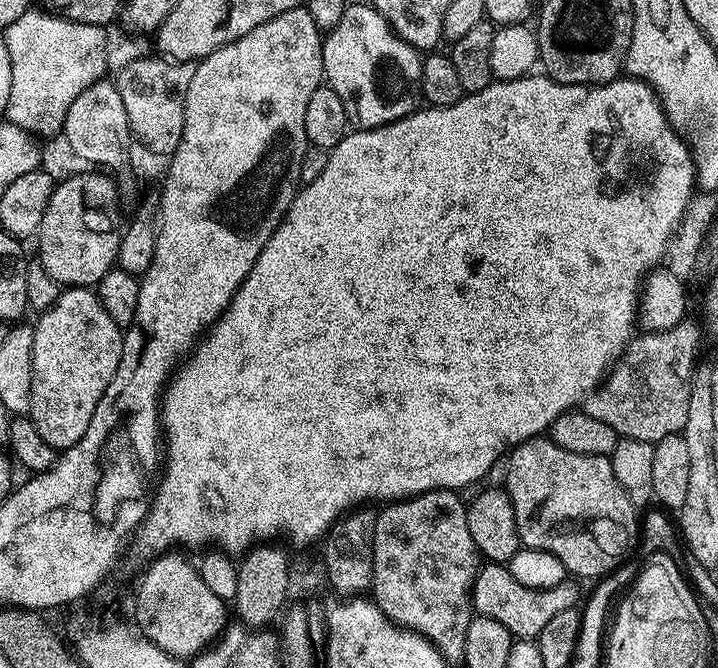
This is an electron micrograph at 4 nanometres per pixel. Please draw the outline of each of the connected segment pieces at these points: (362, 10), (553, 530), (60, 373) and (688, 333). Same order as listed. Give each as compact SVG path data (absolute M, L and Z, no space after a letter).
M349 3L342 22L323 37L324 80L342 98L353 129L381 128L417 111L422 104L421 53L386 22L371 3Z
M543 435L523 440L510 452L510 476L506 485L514 506L516 529L525 548L546 550L562 562L565 573L573 577L596 576L603 578L624 563L632 543L638 540L638 509L626 498L626 490L614 478L614 466L606 456L570 454Z
M65 287L58 302L35 319L30 419L51 448L63 450L86 434L86 426L90 426L90 418L94 418L94 410L118 370L124 332L102 310L102 302L91 287Z
M685 318L665 332L644 332L633 335L624 345L618 359L611 365L602 383L593 388L582 400L582 410L598 422L606 422L616 431L617 437L626 440L655 442L680 434L686 426L691 382L700 359L700 328Z

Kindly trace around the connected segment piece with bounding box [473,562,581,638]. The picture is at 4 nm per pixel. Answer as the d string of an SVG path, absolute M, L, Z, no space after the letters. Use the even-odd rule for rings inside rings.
M488 562L476 576L476 585L473 588L474 608L479 615L502 622L502 626L510 630L513 638L535 638L561 610L570 610L581 603L580 588L575 583L579 584L575 579L566 578L558 582L558 586L534 590L522 586L522 582L518 582L518 578L514 578L514 574L510 574L505 565Z

